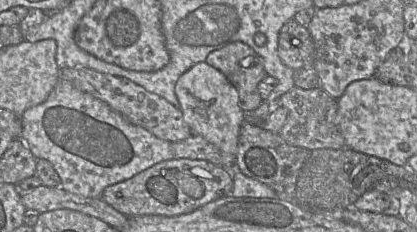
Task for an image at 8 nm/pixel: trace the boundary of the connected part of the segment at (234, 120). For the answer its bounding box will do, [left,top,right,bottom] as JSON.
[175,62,245,172]

